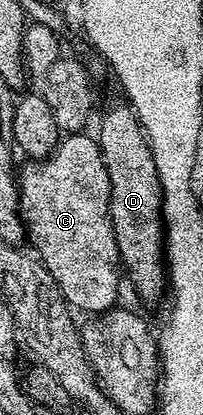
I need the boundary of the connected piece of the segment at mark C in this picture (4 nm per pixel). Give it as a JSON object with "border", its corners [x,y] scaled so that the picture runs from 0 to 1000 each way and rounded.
{"border":[[[335,328],[305,330],[281,354],[227,381],[128,388],[118,393],[128,400],[108,410],[99,402],[94,475],[103,482],[103,533],[123,540],[123,561],[138,581],[148,586],[163,581],[167,598],[158,595],[158,600],[172,605],[177,619],[222,639],[232,655],[251,655],[271,684],[291,684],[320,725],[340,730],[365,749],[394,752],[394,747],[424,747],[424,759],[453,761],[468,757],[507,757],[522,747],[562,745],[581,735],[576,706],[596,699],[596,680],[606,689],[606,643],[596,619],[586,617],[586,598],[567,588],[567,559],[547,540],[537,496],[478,496],[478,506],[438,506],[438,463],[379,463],[379,395],[369,395],[369,371],[360,371],[369,361],[360,361],[360,352],[369,352],[369,342],[340,335]]]}

